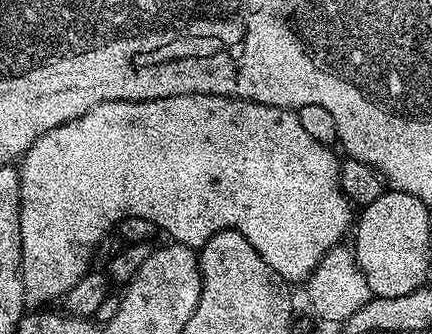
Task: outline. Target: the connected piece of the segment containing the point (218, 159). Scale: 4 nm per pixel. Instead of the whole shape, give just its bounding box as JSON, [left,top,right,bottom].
[19,95,355,307]

